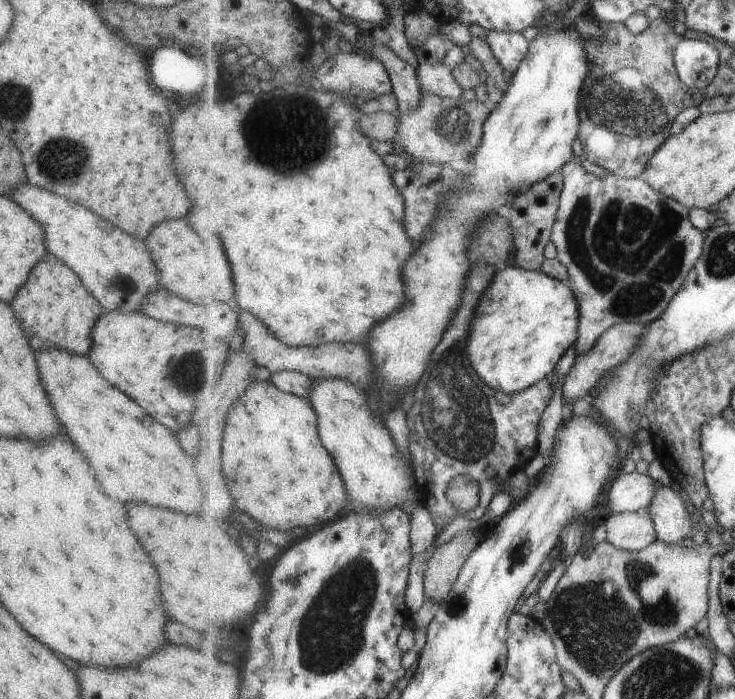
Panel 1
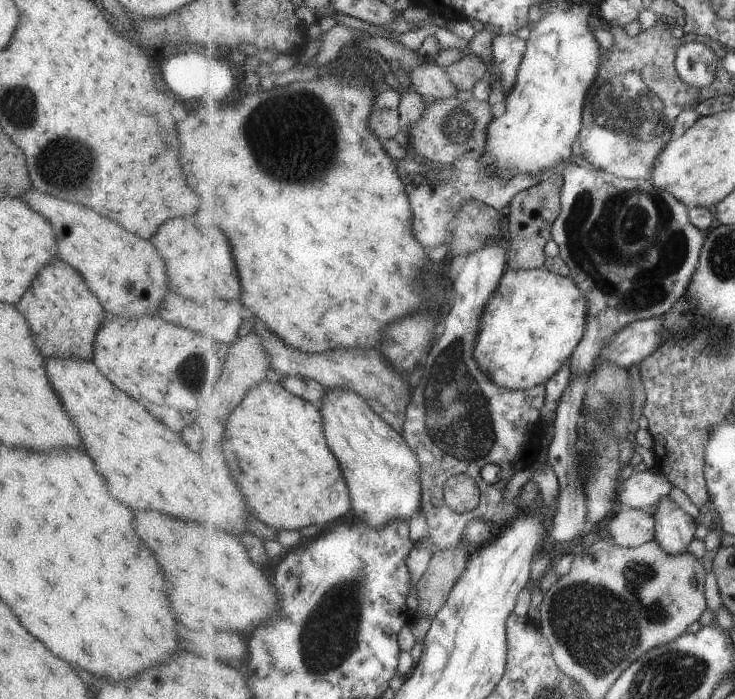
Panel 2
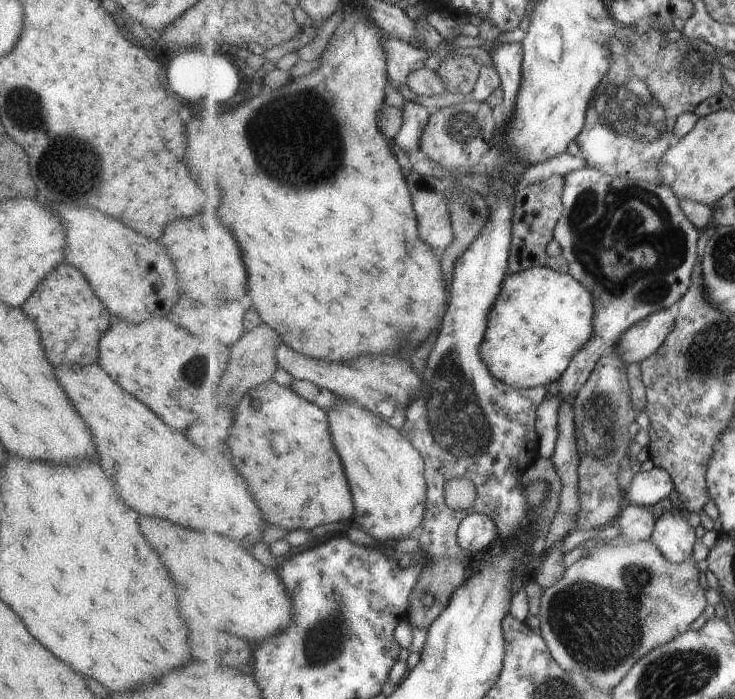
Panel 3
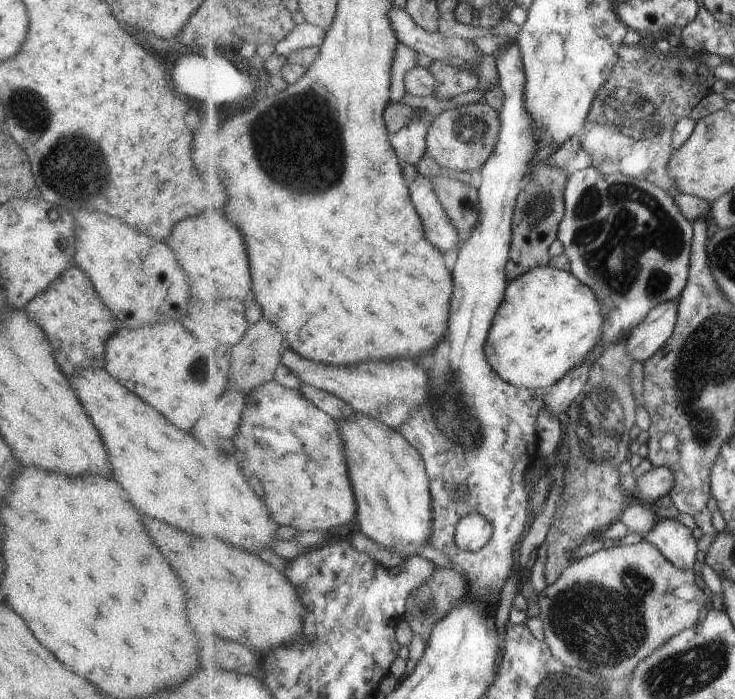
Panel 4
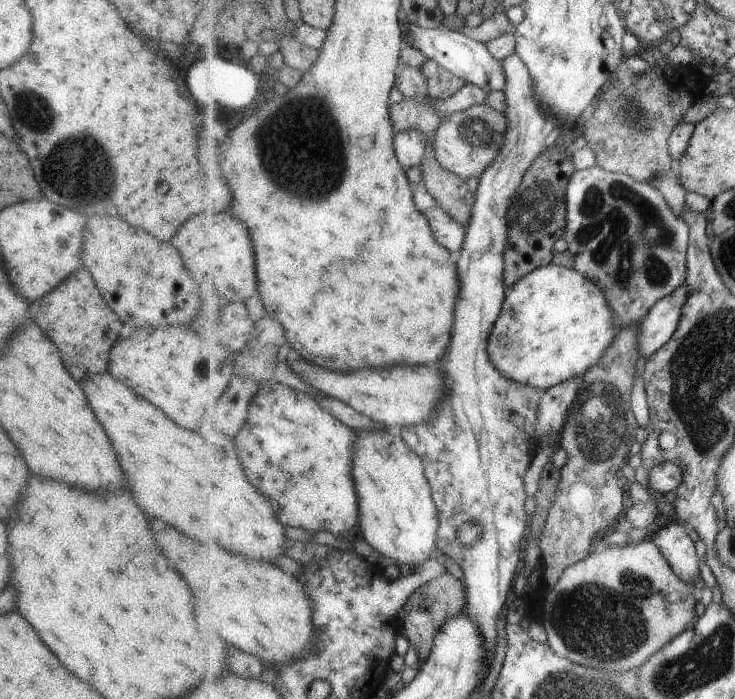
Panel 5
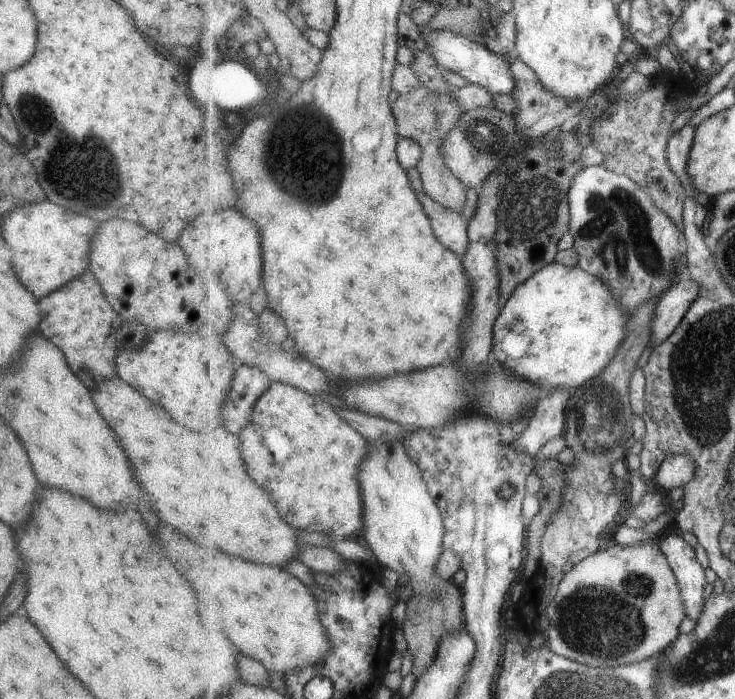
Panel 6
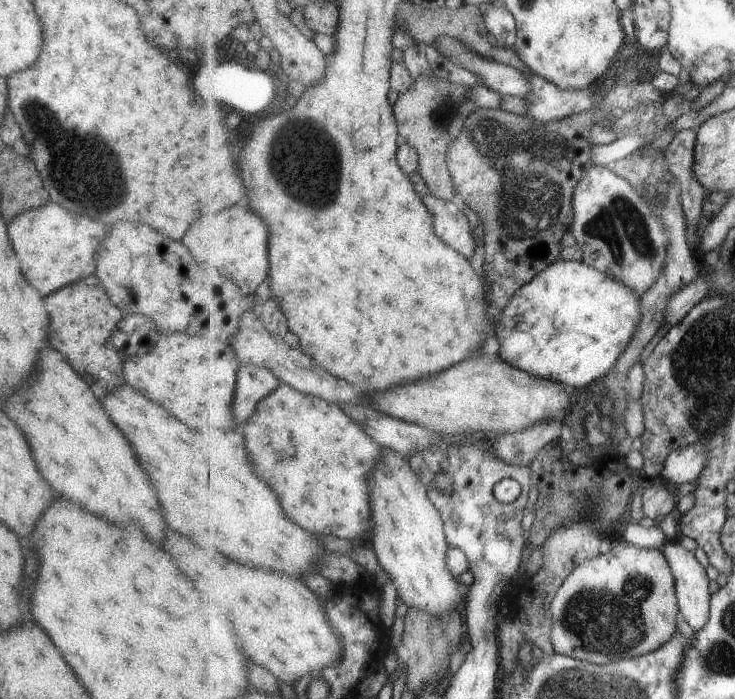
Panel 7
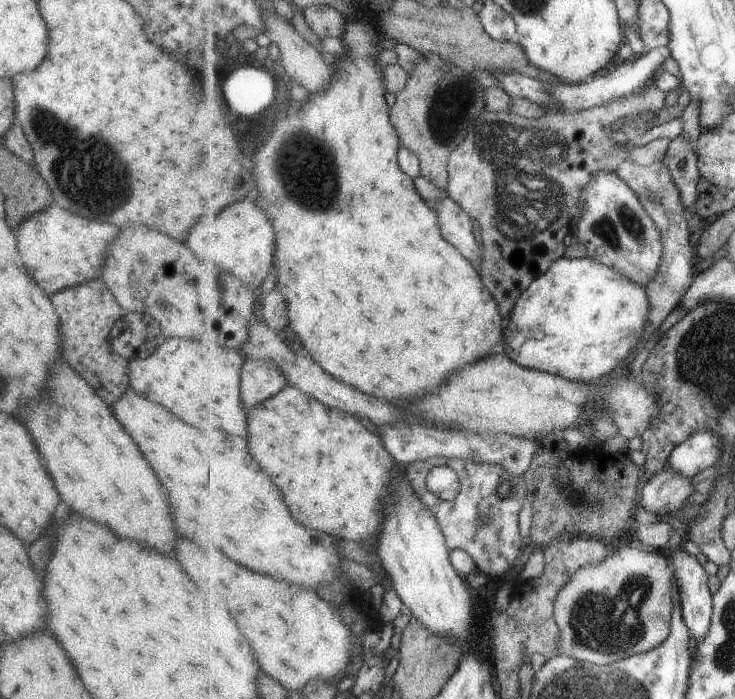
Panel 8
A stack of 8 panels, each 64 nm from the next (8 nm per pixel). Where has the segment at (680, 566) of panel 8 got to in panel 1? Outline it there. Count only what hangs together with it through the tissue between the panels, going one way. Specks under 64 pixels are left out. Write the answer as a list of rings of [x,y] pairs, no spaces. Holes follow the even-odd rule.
[[[661,484],[661,490],[657,492],[648,511],[655,523],[659,541],[669,546],[677,546],[685,538],[691,537],[695,528],[691,510],[680,494],[670,487]]]

